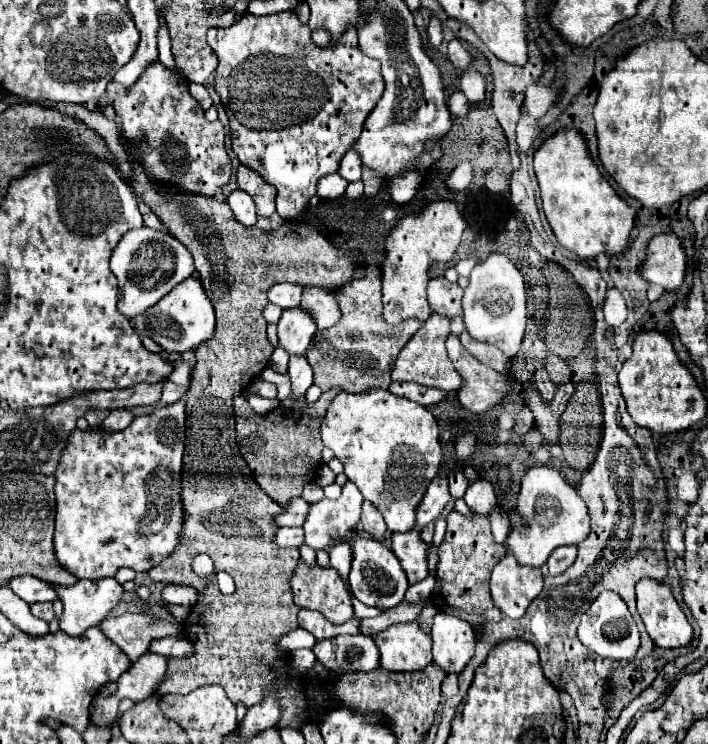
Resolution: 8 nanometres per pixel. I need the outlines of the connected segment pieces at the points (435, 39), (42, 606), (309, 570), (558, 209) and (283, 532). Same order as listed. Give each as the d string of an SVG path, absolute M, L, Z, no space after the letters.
M431 15L431 21L429 21L429 25L427 25L427 35L429 35L429 41L431 41L435 47L441 45L441 21L439 21L435 15Z
M33 603L33 605L31 605L31 613L33 613L35 617L47 621L47 623L51 623L51 619L55 617L55 615L53 615L53 603Z
M299 563L291 579L291 589L295 605L301 609L319 611L335 625L353 619L351 595L347 593L343 579L333 567L323 569L319 565L307 567Z
M563 127L555 135L547 137L535 149L533 165L543 211L559 245L581 259L595 259L599 253L619 255L627 249L629 231L635 223L635 209L631 209L601 175L589 155L587 141L581 131L575 127Z
M279 527L275 535L275 543L279 547L301 547L305 541L303 529L301 527Z

